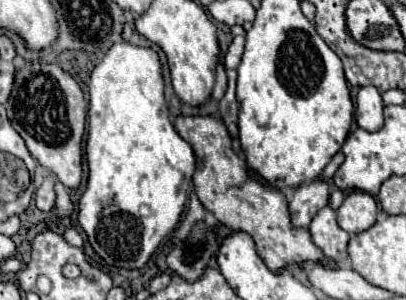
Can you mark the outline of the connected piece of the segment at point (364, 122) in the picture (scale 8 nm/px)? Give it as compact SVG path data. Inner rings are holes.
M367 85L359 89L355 121L365 131L379 131L383 127L383 101L375 87Z

